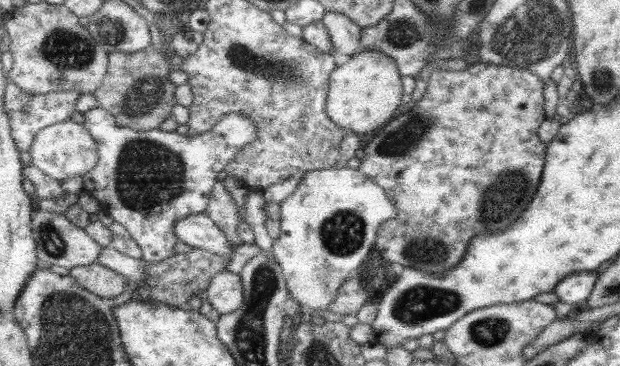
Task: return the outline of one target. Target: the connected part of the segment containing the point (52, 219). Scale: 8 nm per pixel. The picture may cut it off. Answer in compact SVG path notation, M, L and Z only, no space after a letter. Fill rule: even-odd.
M39 210L32 218L32 229L37 242L38 256L49 266L58 265L72 270L98 262L104 247L86 229L73 225L63 214Z

